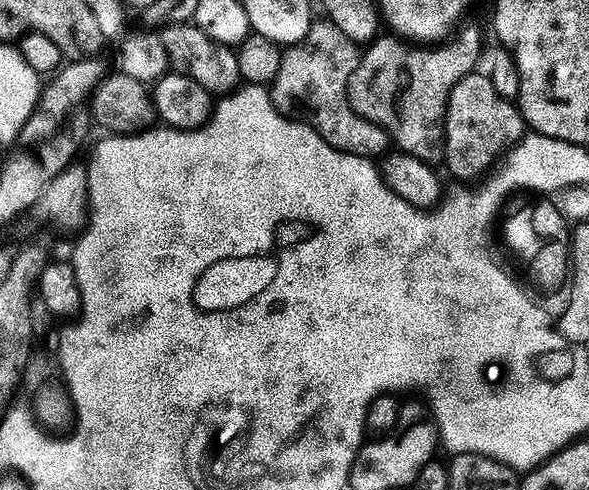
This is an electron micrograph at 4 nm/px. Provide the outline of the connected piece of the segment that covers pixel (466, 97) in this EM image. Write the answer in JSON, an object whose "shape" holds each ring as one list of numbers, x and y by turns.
{"shape":[[468,74,454,86,448,97,444,128,446,167,458,179,474,179,482,174,485,176,511,148,521,142,526,130,521,111,511,100,500,97,500,93,492,89,489,75]]}

